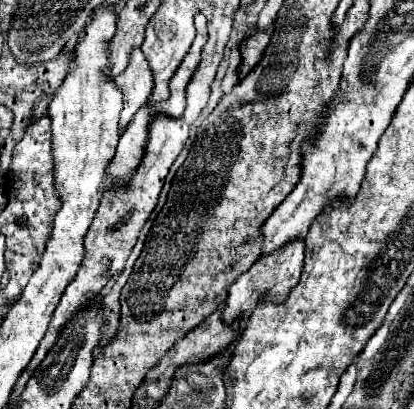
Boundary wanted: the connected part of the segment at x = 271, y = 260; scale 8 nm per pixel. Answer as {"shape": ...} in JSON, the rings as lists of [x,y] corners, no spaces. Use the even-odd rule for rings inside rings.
{"shape":[[[293,239],[289,243],[285,243],[279,251],[271,251],[267,255],[261,255],[251,269],[247,269],[245,273],[241,273],[237,277],[237,281],[229,287],[229,295],[227,295],[227,303],[223,309],[223,319],[225,321],[233,321],[237,317],[249,317],[253,311],[253,301],[259,301],[259,297],[269,291],[269,299],[275,299],[275,303],[279,303],[279,299],[285,299],[289,295],[289,291],[295,287],[295,283],[299,283],[301,271],[303,271],[303,259],[305,259],[305,241],[303,239]]]}

